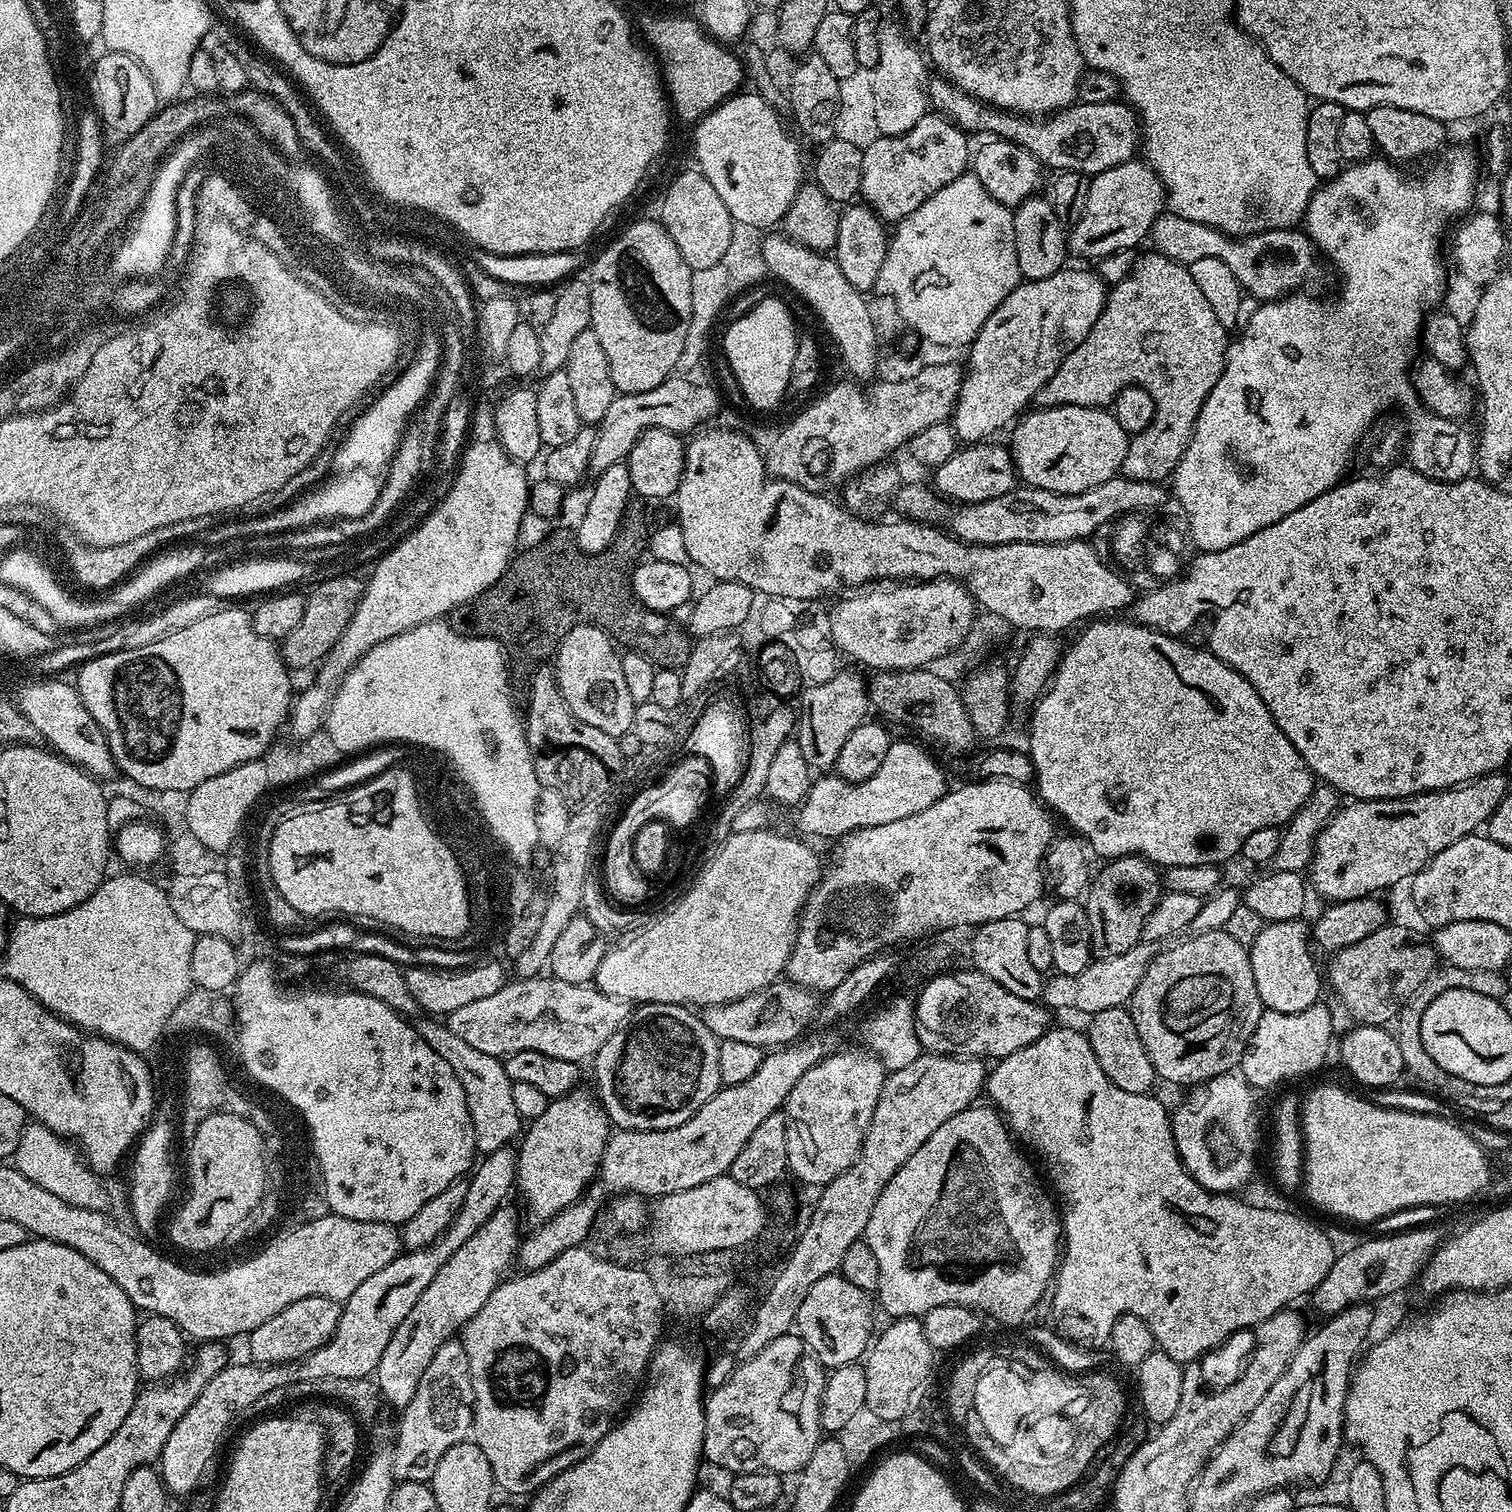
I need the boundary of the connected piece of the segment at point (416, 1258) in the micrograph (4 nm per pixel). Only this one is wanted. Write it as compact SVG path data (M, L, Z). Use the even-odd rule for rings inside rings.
M512 1146L487 1153L471 1169L467 1177L466 1202L462 1202L462 1210L458 1210L448 1229L425 1248L401 1251L394 1262L389 1262L382 1266L382 1270L378 1270L378 1274L366 1278L366 1282L362 1282L362 1286L358 1286L358 1290L354 1290L354 1294L343 1301L334 1334L318 1350L291 1364L277 1366L232 1362L227 1368L218 1370L218 1374L214 1374L214 1378L202 1386L202 1394L194 1398L194 1406L190 1406L190 1410L178 1418L178 1426L170 1430L170 1438L166 1438L166 1446L162 1446L158 1471L169 1493L173 1497L187 1497L197 1491L199 1484L196 1483L203 1478L208 1463L215 1458L232 1419L239 1412L247 1413L257 1398L262 1398L262 1394L270 1394L270 1390L278 1390L280 1386L303 1380L371 1377L378 1366L378 1358L382 1358L382 1350L386 1350L386 1342L394 1338L394 1330L402 1326L402 1318L414 1310L414 1302L418 1302L426 1286L434 1282L434 1274L438 1274L446 1262L450 1262L454 1250L463 1246L478 1230L478 1226L482 1226L490 1214L494 1214L494 1210L505 1207L507 1200L504 1199L511 1192L513 1195L516 1188L517 1155L517 1149Z

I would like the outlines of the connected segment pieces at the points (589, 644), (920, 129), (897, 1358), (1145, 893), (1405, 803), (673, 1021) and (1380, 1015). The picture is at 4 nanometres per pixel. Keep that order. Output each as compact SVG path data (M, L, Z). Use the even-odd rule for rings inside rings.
M579 624L562 638L554 653L554 671L562 698L572 713L590 726L619 738L631 732L636 703L626 690L626 678L620 665L621 653L608 633L593 624Z
M929 114L918 118L918 122L914 126L910 126L910 130L906 134L877 135L875 139L869 144L863 145L860 196L863 203L874 209L880 215L880 219L885 222L905 220L910 214L914 214L914 210L918 210L918 206L922 206L922 202L926 202L926 198L938 194L938 190L942 190L942 186L950 186L950 182L954 182L954 178L965 175L970 168L969 133L960 129L947 116Z
M915 1316L893 1319L871 1341L863 1357L866 1374L866 1402L864 1406L882 1419L902 1420L910 1394L917 1385L925 1385L932 1372L934 1349L924 1333L923 1323Z
M1118 856L1107 861L1108 864L1100 873L1093 875L1091 877L1090 883L1086 889L1086 897L1083 901L1084 909L1088 912L1088 921L1090 922L1090 942L1092 943L1092 954L1097 960L1102 958L1114 958L1118 954L1126 954L1126 950L1130 950L1136 944L1140 943L1144 935L1144 920L1150 918L1150 914L1154 910L1154 906L1160 901L1162 895L1162 885L1161 885L1161 873L1158 871L1157 865L1153 864L1150 860L1145 860L1142 856Z
M1491 772L1468 784L1459 784L1457 788L1421 792L1419 796L1403 796L1400 800L1352 800L1338 807L1316 836L1310 863L1311 891L1325 896L1325 901L1335 902L1380 894L1383 888L1392 888L1403 880L1404 883L1411 881L1422 866L1434 858L1434 854L1442 854L1442 850L1446 850L1446 846L1454 846L1458 838L1479 833L1487 825L1496 807L1509 795L1507 779L1507 775Z
M641 1004L633 1011L630 1022L618 1029L596 1051L596 1088L608 1119L617 1129L670 1130L682 1126L722 1085L718 1074L718 1046L716 1035L704 1025L691 1007L682 1004Z
M1385 923L1382 930L1374 930L1370 938L1362 938L1362 942L1354 942L1354 946L1346 946L1338 950L1326 964L1326 980L1332 983L1338 999L1344 1003L1344 1008L1356 1019L1357 1025L1374 1024L1377 1026L1387 1025L1395 1021L1400 1009L1414 995L1415 991L1426 981L1430 973L1438 967L1438 957L1435 948L1427 939L1424 940L1416 932L1403 928L1400 924Z

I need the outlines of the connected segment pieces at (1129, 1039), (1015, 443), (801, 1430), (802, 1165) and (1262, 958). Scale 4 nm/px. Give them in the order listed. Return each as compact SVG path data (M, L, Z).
M1124 1006L1111 1008L1091 1013L1089 1020L1092 1021L1086 1027L1086 1035L1090 1050L1094 1050L1094 1058L1098 1058L1098 1066L1102 1066L1102 1074L1106 1074L1118 1090L1130 1090L1130 1094L1151 1093L1152 1083L1157 1083L1158 1077L1150 1062L1150 1054L1146 1054L1146 1046L1142 1046L1142 1038L1138 1038L1131 1011Z
M1073 402L1054 406L1037 407L1036 412L1028 410L1015 421L1012 432L1010 451L1012 461L1016 463L1019 479L1029 488L1041 488L1058 494L1078 494L1106 482L1120 472L1126 458L1129 433L1116 421L1111 411L1103 412L1100 408L1087 408L1087 403Z
M789 1334L782 1338L774 1338L774 1342L770 1342L768 1346L762 1350L758 1350L758 1354L754 1354L749 1360L740 1360L736 1368L730 1374L730 1378L722 1386L711 1389L707 1393L704 1401L704 1450L703 1459L708 1460L712 1464L717 1464L720 1468L725 1468L728 1474L739 1474L742 1472L779 1472L781 1474L799 1473L806 1462L810 1462L810 1454L814 1454L814 1446L818 1446L818 1442L822 1438L822 1429L820 1426L820 1399L822 1398L822 1390L826 1379L826 1369L811 1352L808 1351L804 1341L799 1335Z
M836 1050L818 1061L794 1082L782 1109L788 1118L788 1167L804 1184L823 1186L856 1161L878 1094L882 1094L886 1069L882 1061L868 1050Z
M1303 919L1265 923L1248 948L1258 998L1262 998L1267 1011L1298 1014L1298 1010L1306 1010L1306 1006L1314 1006L1321 999L1322 968L1312 957L1310 928L1304 923Z

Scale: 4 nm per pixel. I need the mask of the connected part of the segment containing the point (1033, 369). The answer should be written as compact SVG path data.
M1071 266L1050 274L1050 278L1024 280L1017 284L1014 291L1006 294L990 318L986 318L982 330L978 330L967 349L968 364L964 368L964 381L950 417L957 441L965 445L979 444L995 437L992 435L999 428L1007 429L1035 401L1038 390L1042 390L1042 386L1054 378L1054 370L1058 370L1064 359L1084 341L1086 334L1090 334L1094 322L1098 322L1098 314L1102 314L1108 294L1105 280L1095 271L1087 272L1084 268Z

